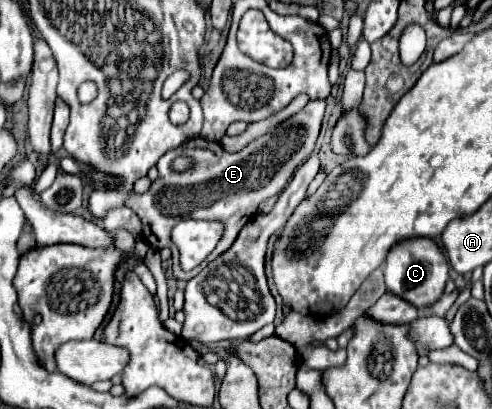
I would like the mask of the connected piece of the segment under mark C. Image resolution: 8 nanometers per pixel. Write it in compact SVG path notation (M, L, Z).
M413 238L413 240L399 242L397 246L391 248L385 260L387 290L407 300L415 308L419 308L419 312L425 310L429 304L435 304L441 298L447 278L449 278L447 258L441 254L439 246L429 238Z

